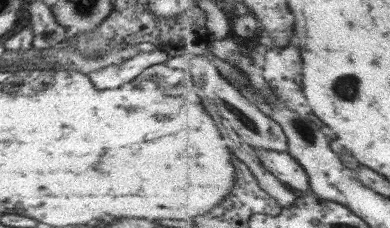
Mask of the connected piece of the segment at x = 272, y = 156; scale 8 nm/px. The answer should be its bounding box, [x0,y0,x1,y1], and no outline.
[256,149,313,192]

